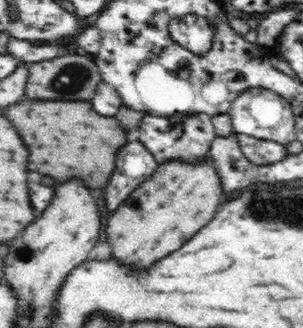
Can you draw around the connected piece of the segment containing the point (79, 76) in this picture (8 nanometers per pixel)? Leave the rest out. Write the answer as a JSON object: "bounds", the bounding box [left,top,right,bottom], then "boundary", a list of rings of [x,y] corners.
{"bounds":[25,54,102,101],"boundary":[[[69,54],[65,57],[50,58],[47,61],[26,63],[27,85],[25,85],[25,99],[41,101],[79,101],[79,99],[91,99],[96,91],[97,84],[102,80],[101,70],[94,60],[88,56]]]}

